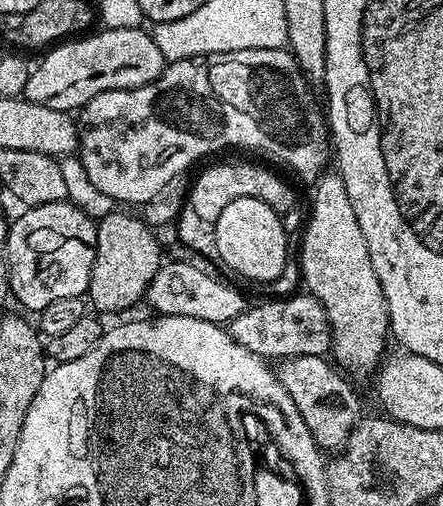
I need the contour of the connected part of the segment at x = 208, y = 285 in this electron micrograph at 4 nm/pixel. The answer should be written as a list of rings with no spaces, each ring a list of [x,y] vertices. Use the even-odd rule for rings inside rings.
[[[169,262],[161,265],[147,288],[144,301],[149,302],[150,311],[158,315],[191,316],[195,320],[207,320],[227,324],[245,311],[247,299],[229,282],[212,278],[193,262]]]

